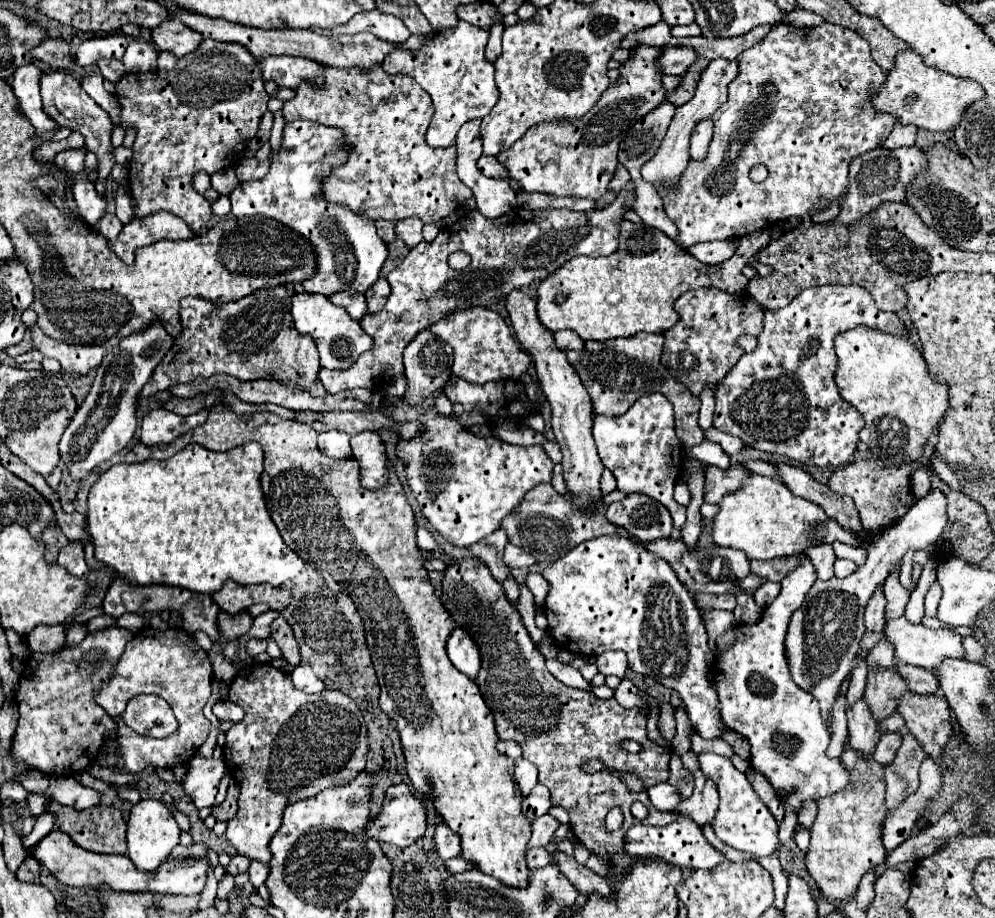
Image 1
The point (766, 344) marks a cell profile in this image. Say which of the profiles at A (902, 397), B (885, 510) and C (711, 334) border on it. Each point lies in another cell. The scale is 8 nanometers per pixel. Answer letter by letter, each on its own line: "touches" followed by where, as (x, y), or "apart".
A: touches (837, 365)
B: touches (841, 466)
C: touches (729, 369)

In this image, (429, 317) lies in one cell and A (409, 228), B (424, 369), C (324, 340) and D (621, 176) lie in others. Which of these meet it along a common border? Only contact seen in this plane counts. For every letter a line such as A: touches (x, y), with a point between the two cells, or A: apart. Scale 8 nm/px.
A: touches (416, 244)
B: touches (407, 345)
C: touches (360, 356)
D: touches (624, 186)

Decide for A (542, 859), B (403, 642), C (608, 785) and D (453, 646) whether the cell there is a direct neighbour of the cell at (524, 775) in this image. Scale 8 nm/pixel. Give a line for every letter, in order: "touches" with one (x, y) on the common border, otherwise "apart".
A: apart
B: touches (515, 781)
C: touches (534, 765)
D: apart

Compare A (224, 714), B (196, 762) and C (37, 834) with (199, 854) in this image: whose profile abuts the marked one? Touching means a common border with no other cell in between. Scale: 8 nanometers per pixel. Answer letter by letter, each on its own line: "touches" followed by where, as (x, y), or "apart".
A: apart
B: apart
C: touches (42, 838)

